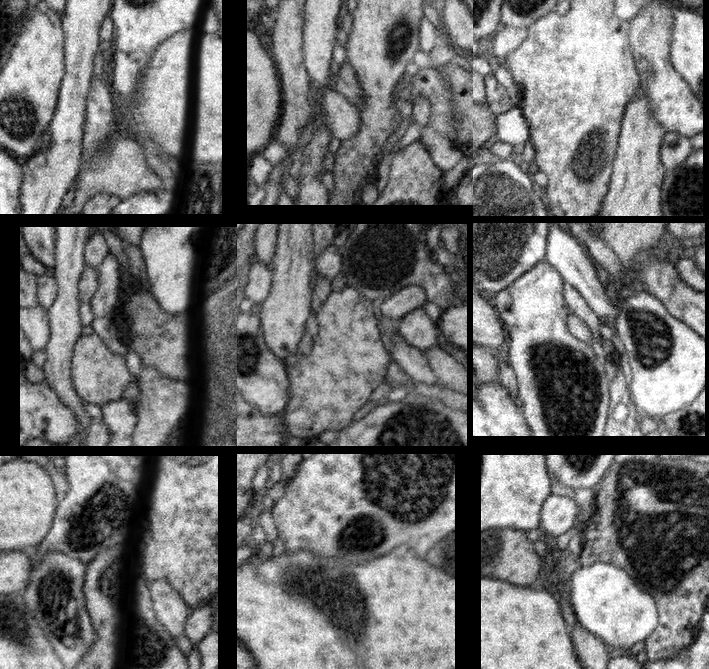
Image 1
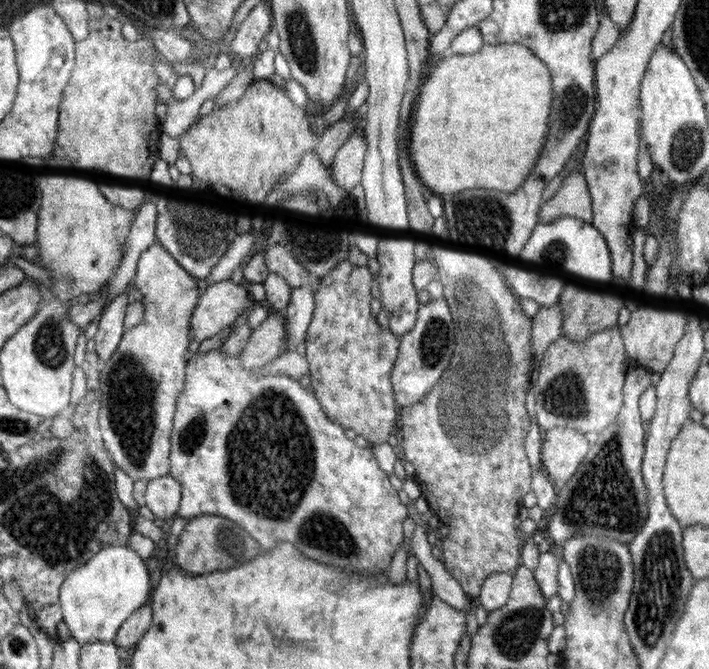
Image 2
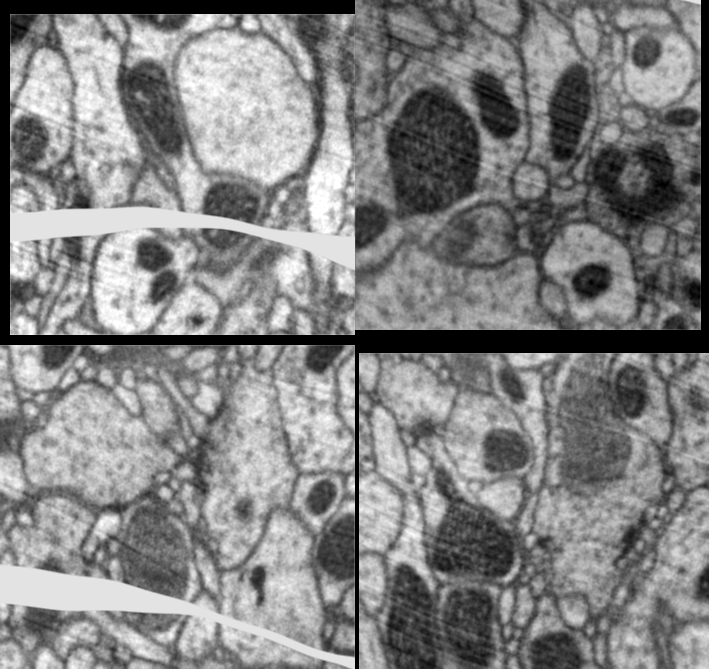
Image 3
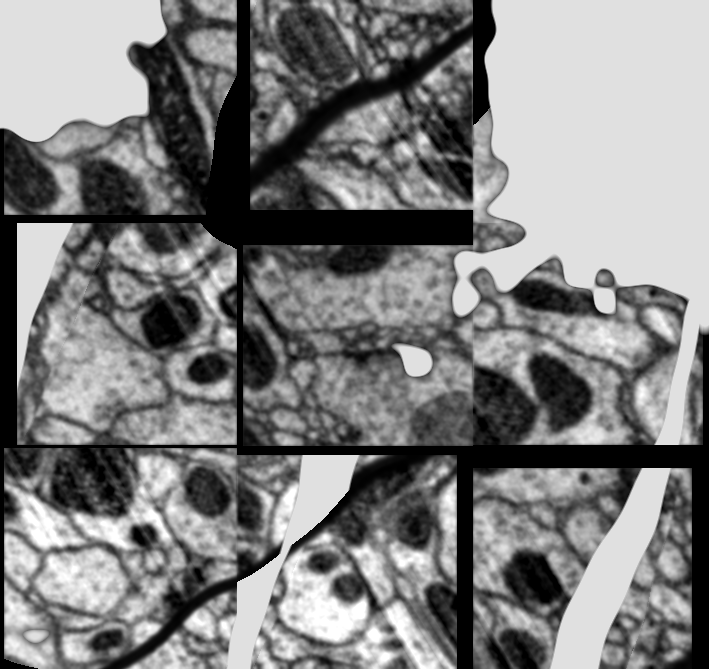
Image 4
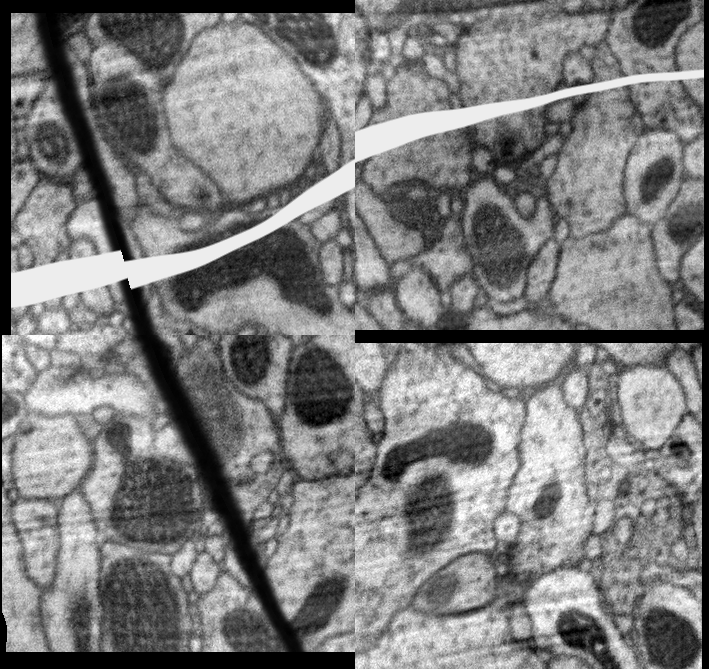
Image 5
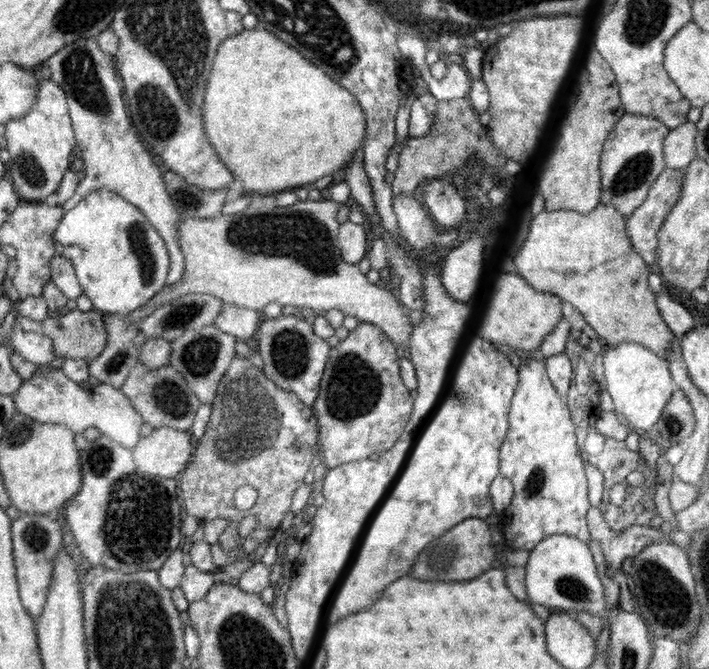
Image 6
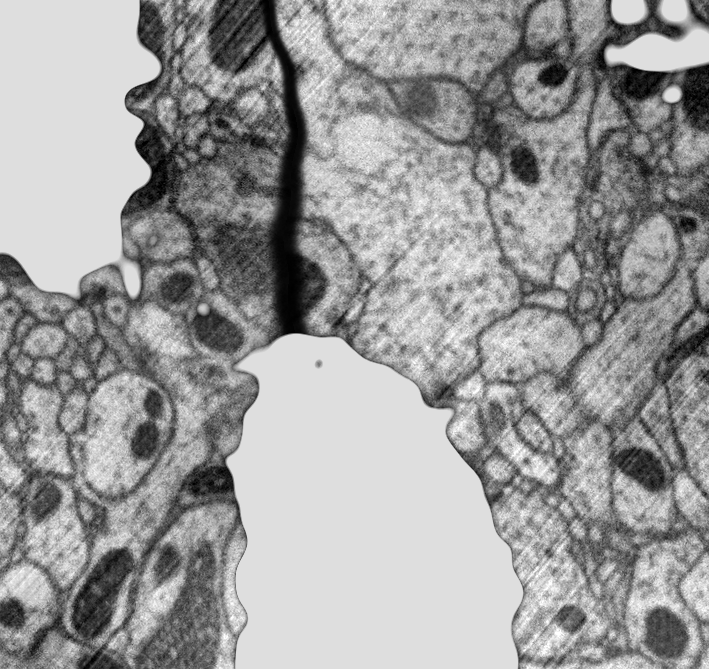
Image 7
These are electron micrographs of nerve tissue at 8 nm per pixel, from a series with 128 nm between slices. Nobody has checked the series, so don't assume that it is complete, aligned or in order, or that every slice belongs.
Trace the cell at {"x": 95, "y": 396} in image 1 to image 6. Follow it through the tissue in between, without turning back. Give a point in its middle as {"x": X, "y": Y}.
{"x": 77, "y": 335}

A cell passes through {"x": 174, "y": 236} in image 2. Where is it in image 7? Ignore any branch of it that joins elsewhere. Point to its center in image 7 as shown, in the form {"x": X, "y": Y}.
{"x": 545, "y": 470}

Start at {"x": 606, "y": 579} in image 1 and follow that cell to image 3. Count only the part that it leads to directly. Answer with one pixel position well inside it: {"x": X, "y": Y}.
{"x": 597, "y": 273}

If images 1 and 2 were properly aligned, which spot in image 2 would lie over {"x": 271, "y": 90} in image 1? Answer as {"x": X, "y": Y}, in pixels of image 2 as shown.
{"x": 427, "y": 123}

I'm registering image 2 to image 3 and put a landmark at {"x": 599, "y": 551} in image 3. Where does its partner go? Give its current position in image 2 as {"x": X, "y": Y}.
{"x": 468, "y": 519}

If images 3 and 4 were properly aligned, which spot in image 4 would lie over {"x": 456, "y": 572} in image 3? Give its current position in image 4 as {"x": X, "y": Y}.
{"x": 57, "y": 480}

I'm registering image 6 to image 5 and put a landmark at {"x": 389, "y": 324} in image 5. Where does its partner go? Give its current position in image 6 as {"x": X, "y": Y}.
{"x": 428, "y": 312}

